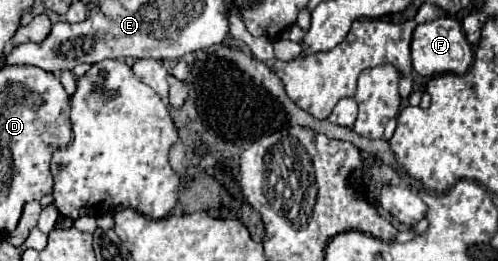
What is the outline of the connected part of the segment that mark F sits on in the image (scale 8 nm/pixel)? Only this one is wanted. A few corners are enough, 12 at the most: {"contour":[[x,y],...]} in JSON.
{"contour":[[451,16],[423,22],[411,38],[419,76],[463,74],[473,46]]}

